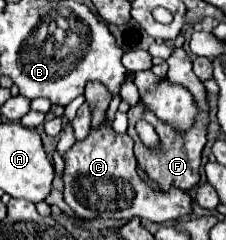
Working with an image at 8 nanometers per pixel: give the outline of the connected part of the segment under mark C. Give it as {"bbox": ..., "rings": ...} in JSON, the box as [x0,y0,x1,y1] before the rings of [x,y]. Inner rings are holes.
{"bbox":[63,118,191,222],"rings":[[[107,118],[99,128],[91,128],[85,140],[79,140],[63,154],[63,196],[65,202],[81,218],[147,218],[151,222],[173,222],[191,212],[191,198],[187,192],[171,188],[161,192],[143,180],[137,172],[137,160],[133,156],[133,140],[129,134],[117,134]]]}

